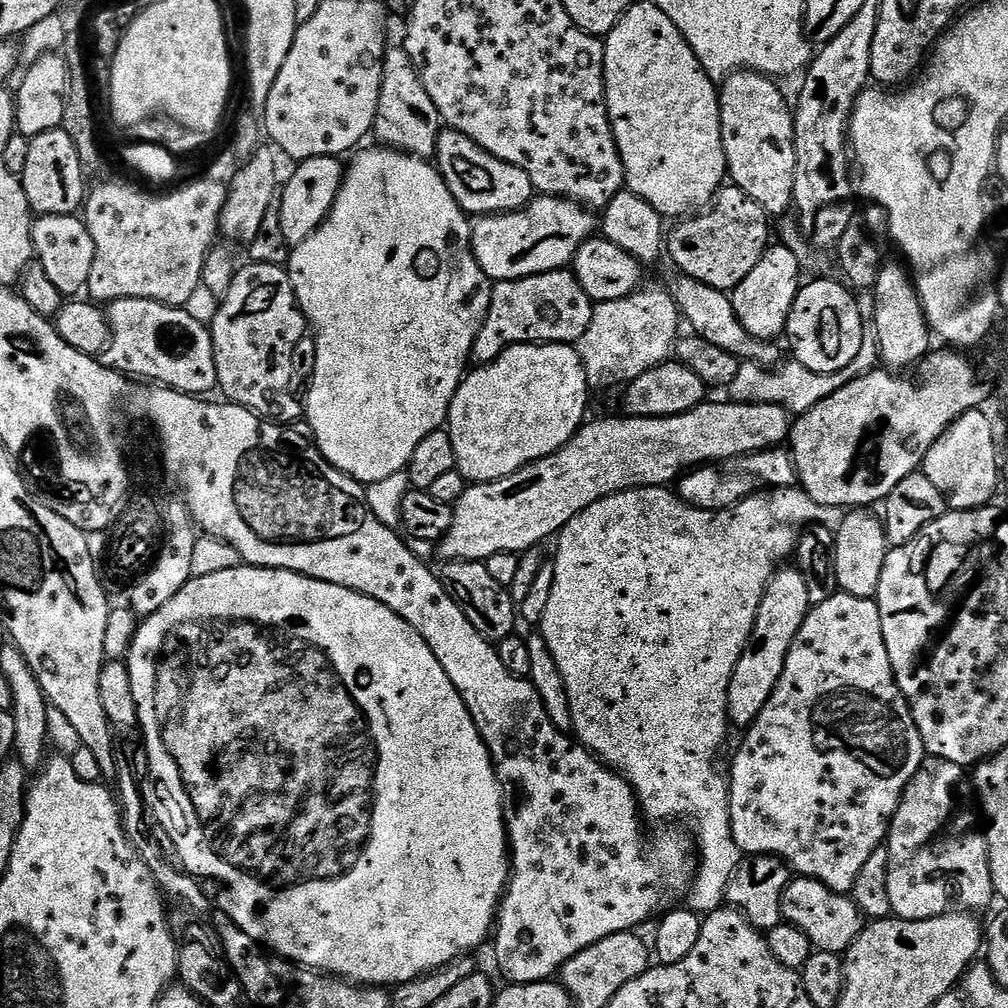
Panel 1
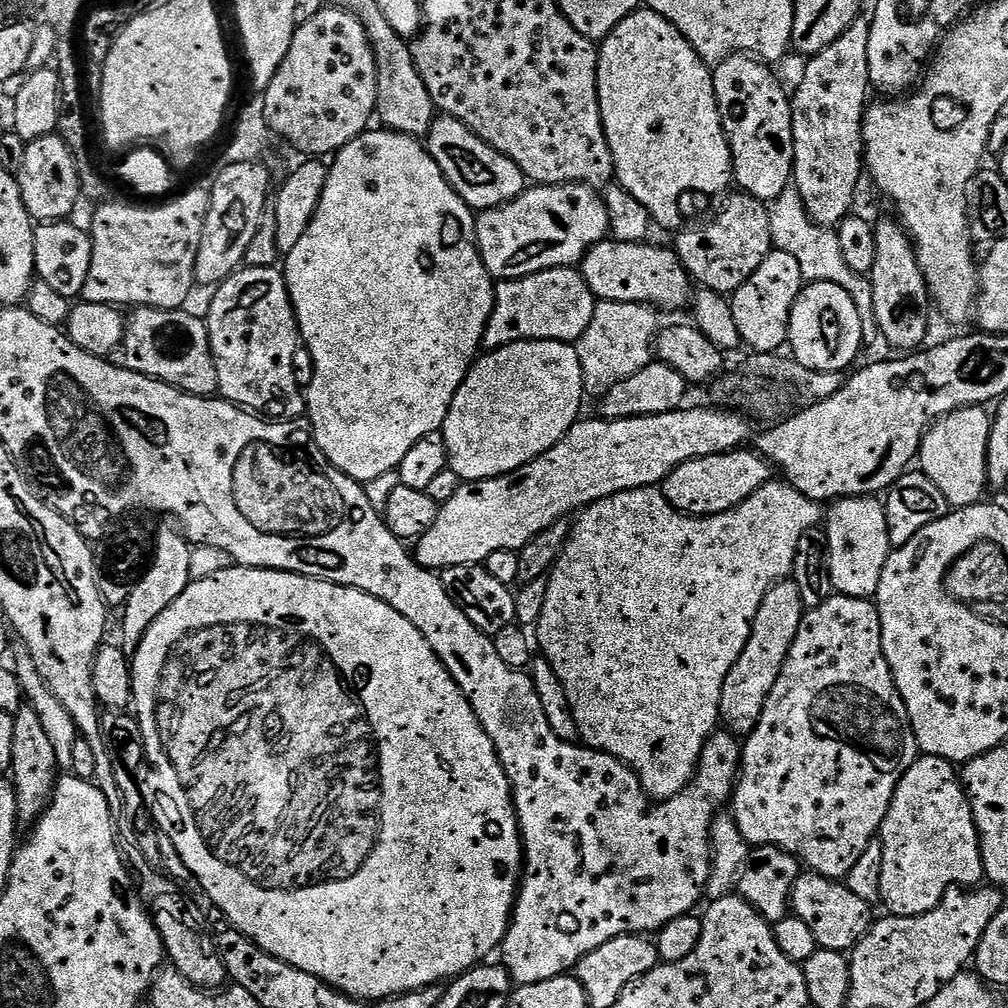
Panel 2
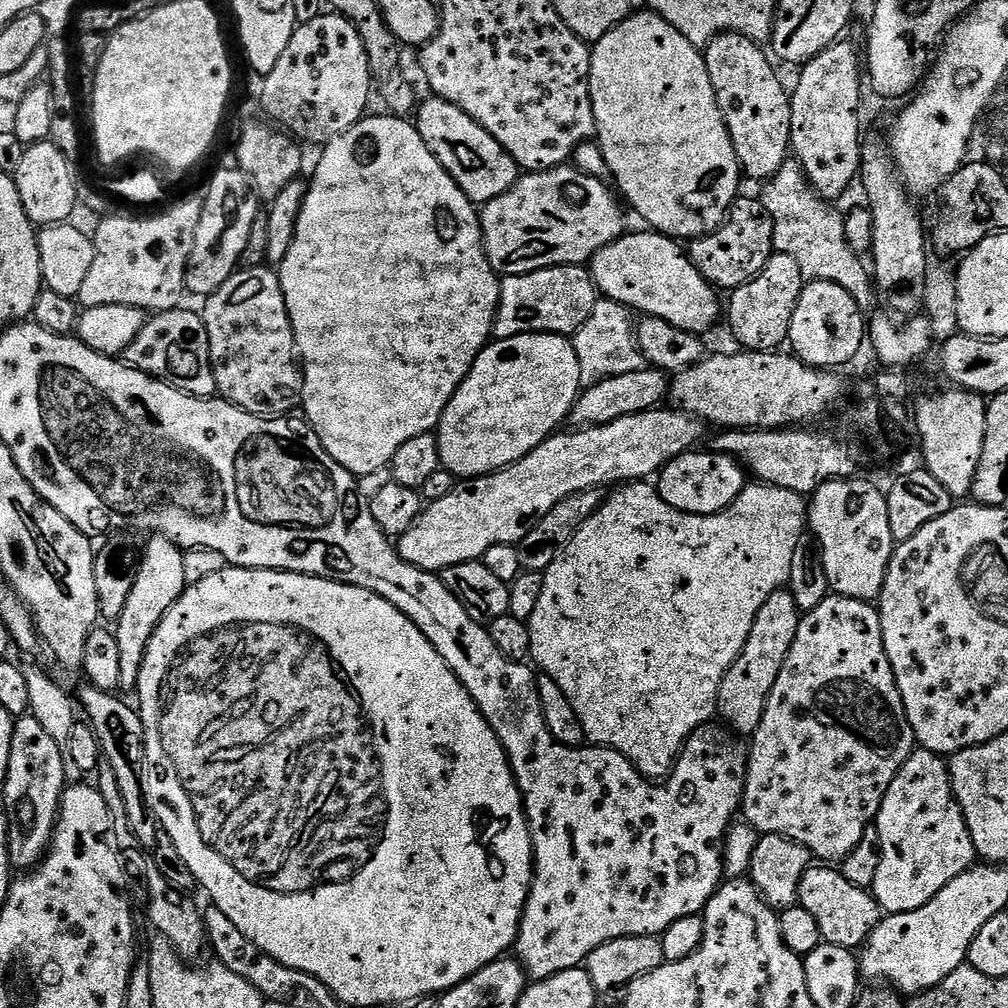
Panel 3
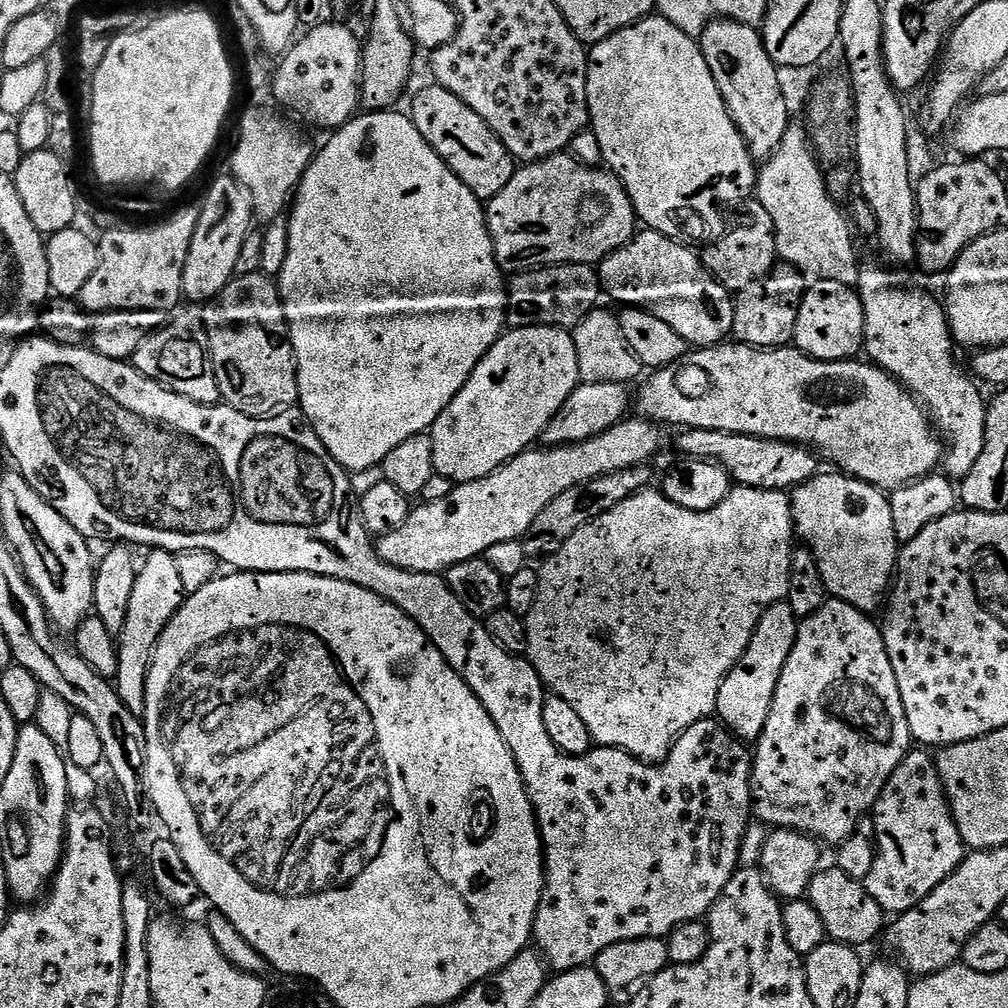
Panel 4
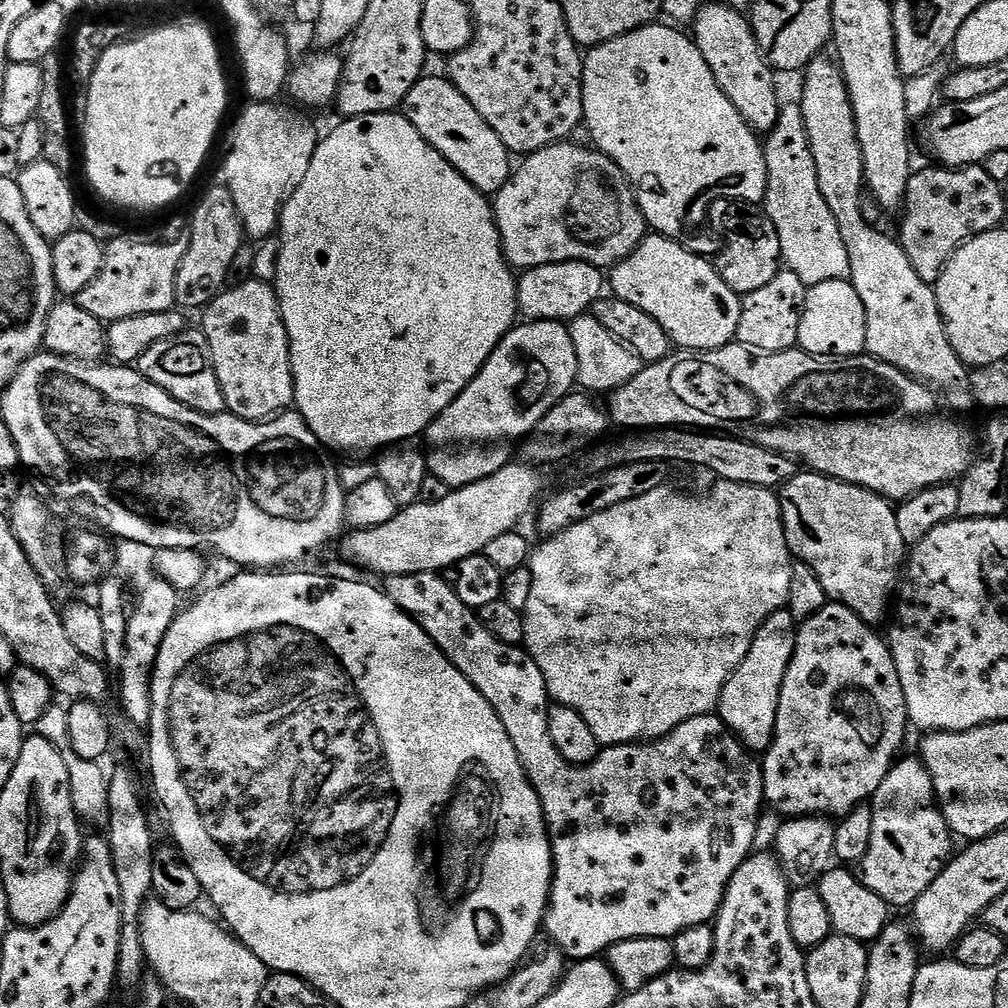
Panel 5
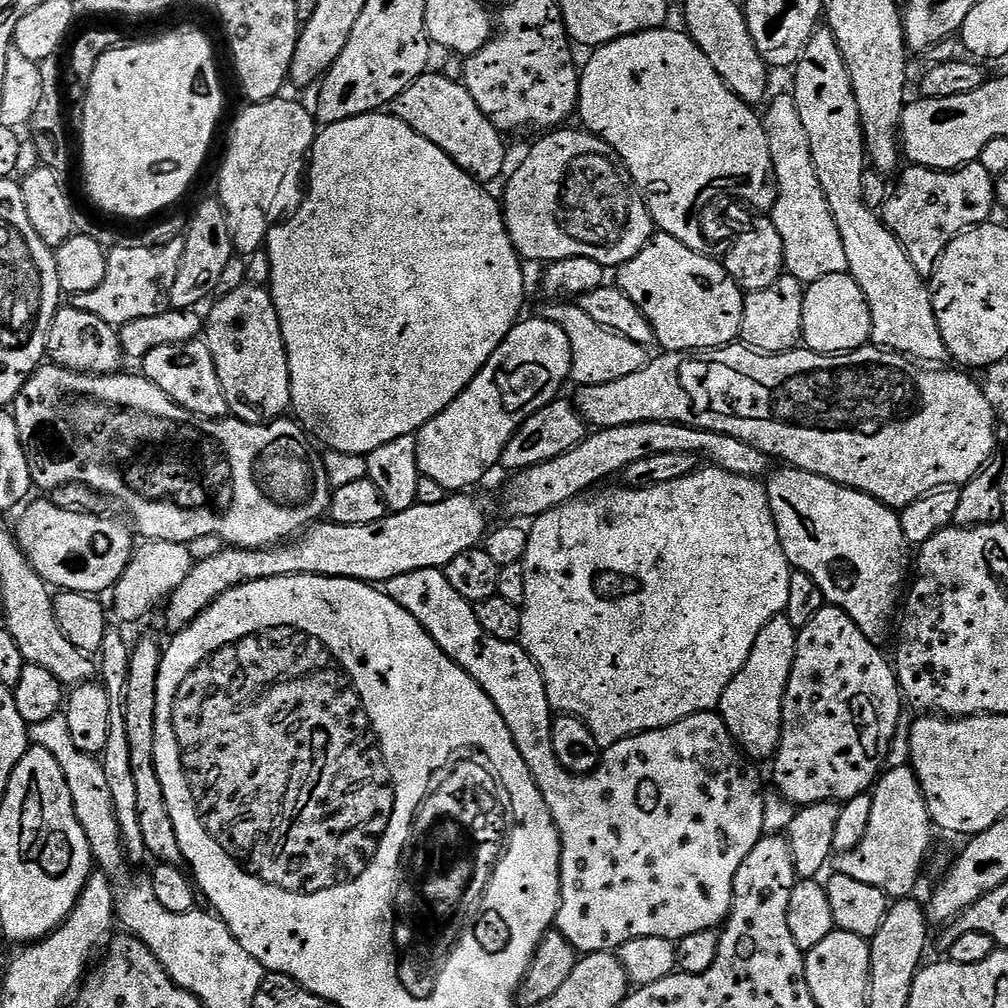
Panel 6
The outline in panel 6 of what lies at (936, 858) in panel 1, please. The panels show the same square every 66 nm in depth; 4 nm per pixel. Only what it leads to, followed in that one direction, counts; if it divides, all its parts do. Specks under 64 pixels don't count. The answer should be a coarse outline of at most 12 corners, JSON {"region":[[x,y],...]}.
{"region":[[911,767],[888,768],[841,876],[913,895],[934,825]]}

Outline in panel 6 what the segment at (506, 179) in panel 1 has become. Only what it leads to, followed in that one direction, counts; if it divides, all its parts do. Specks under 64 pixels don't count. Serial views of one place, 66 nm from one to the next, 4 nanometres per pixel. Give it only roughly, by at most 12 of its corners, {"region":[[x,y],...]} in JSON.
{"region":[[429,70],[390,105],[481,182],[505,137],[460,80]]}

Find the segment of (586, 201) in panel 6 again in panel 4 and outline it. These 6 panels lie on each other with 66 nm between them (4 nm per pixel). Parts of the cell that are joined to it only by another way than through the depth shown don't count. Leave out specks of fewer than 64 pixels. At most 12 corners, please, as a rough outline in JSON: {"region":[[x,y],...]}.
{"region":[[517,167],[487,201],[501,272],[599,265],[638,217],[611,170]]}

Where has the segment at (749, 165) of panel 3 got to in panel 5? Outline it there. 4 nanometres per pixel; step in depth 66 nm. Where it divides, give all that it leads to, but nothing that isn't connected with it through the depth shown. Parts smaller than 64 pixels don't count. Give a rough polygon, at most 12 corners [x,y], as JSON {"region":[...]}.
{"region":[[706,2],[690,32],[757,134],[782,105],[751,19]]}

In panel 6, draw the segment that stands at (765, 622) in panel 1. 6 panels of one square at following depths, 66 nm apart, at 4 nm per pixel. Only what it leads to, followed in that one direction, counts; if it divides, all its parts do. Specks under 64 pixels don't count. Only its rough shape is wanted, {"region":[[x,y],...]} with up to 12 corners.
{"region":[[798,629],[758,634],[719,714],[741,752],[771,761]]}

